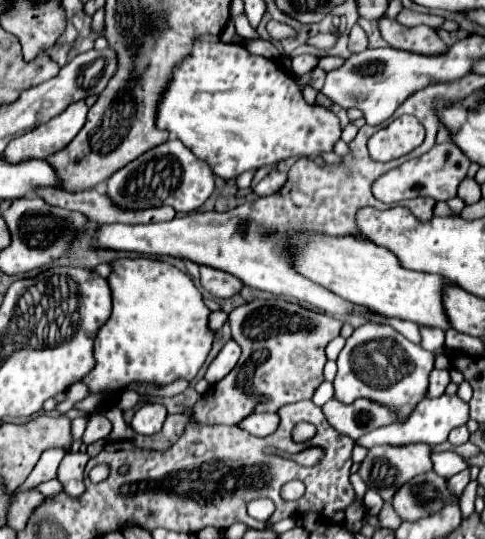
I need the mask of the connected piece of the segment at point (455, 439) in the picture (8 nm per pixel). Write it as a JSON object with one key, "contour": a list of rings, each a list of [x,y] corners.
{"contour":[[[463,425],[463,427],[457,427],[455,431],[449,433],[449,443],[451,443],[451,445],[463,445],[463,443],[467,443],[467,441],[469,441],[469,431],[467,431],[465,425]]]}

